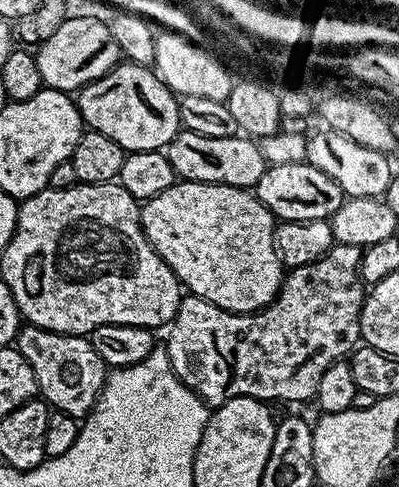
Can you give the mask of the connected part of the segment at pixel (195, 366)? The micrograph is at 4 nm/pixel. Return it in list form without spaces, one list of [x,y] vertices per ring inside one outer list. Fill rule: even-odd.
[[[335,243],[332,248],[322,254],[313,264],[291,267],[285,273],[282,288],[279,290],[276,299],[266,308],[260,309],[259,312],[229,312],[199,296],[193,294],[183,295],[180,306],[176,310],[173,320],[168,325],[168,331],[165,333],[167,336],[164,350],[168,354],[172,370],[182,379],[184,386],[188,386],[201,400],[205,400],[207,405],[210,406],[223,404],[225,400],[231,400],[237,396],[251,396],[263,402],[275,402],[274,400],[313,401],[318,394],[320,374],[324,374],[324,370],[328,370],[328,366],[332,366],[338,360],[349,357],[359,341],[362,340],[360,314],[362,313],[362,302],[366,299],[367,289],[364,287],[360,278],[361,261],[362,249],[351,244]]]

